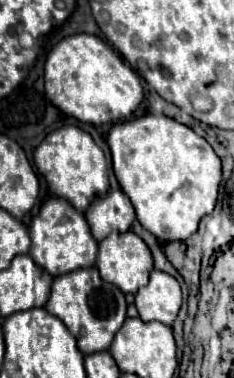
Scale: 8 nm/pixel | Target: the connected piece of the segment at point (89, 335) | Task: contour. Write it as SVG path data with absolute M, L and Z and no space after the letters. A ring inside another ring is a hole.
M88 267L88 269L76 269L72 273L54 279L46 311L54 313L54 317L58 317L76 337L78 349L84 355L90 355L110 347L116 331L122 327L126 319L126 301L124 293L116 285L102 281L96 267Z

